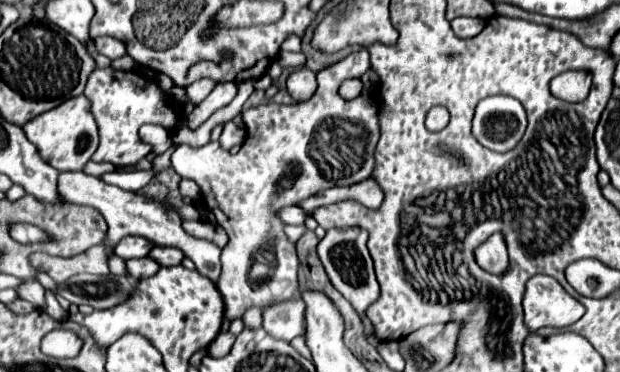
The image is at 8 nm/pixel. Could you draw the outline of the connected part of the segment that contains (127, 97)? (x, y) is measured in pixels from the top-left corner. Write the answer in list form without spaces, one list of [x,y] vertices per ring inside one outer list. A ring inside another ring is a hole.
[[[113,68],[93,70],[85,86],[85,96],[91,100],[93,116],[99,126],[99,148],[93,154],[95,162],[111,162],[115,166],[133,166],[151,152],[149,144],[143,144],[139,138],[139,126],[143,124],[161,124],[173,132],[179,124],[181,114],[177,108],[161,96],[157,82],[153,78],[141,76],[137,70],[121,72]]]

